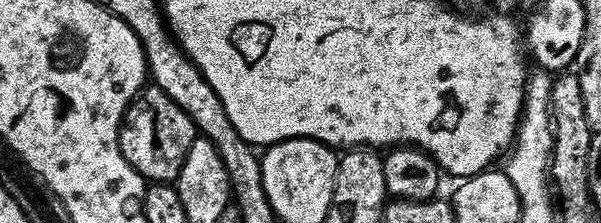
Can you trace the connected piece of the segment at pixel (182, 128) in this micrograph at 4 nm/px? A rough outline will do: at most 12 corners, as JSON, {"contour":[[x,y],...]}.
{"contour":[[155,83],[120,124],[126,163],[172,183],[195,123]]}

